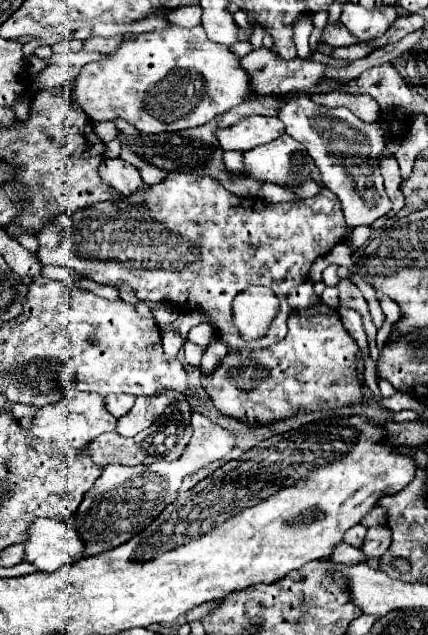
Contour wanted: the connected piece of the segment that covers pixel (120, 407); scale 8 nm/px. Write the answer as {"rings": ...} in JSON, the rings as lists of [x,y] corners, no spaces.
{"rings":[[[113,394],[105,398],[105,406],[115,418],[121,418],[125,412],[129,412],[133,402],[135,402],[135,396],[129,396],[129,394]]]}

